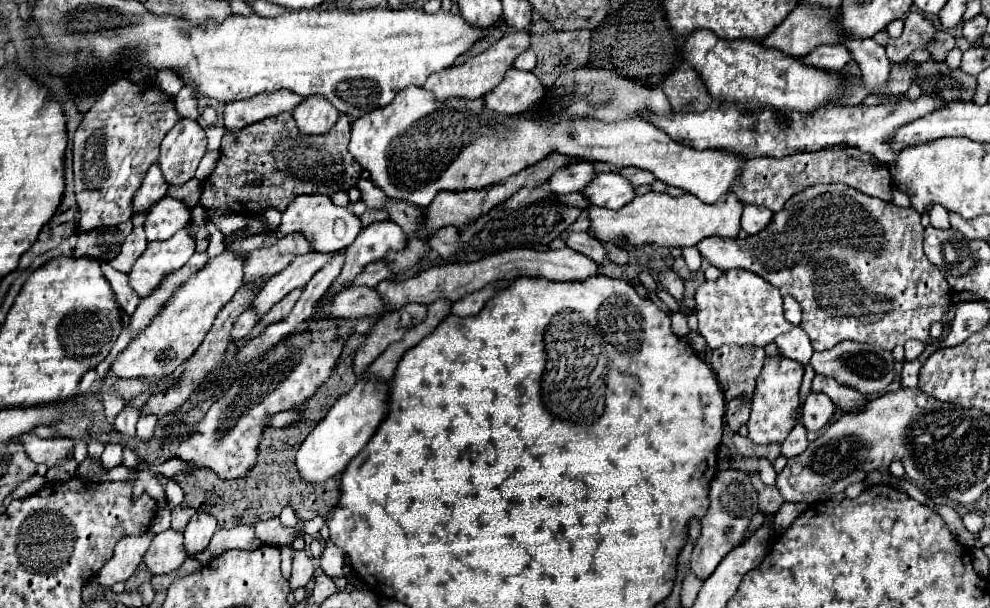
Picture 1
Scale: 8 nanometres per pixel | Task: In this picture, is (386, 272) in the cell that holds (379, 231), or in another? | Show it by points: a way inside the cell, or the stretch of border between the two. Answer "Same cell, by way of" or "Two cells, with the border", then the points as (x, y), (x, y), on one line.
Two cells, with the border (352, 286), (355, 282), (355, 279), (364, 271), (364, 268), (368, 264), (376, 263), (386, 258)

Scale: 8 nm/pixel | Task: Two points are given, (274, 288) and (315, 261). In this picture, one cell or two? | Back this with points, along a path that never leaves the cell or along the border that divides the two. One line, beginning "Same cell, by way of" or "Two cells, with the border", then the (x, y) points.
Same cell, by way of (283, 279)

